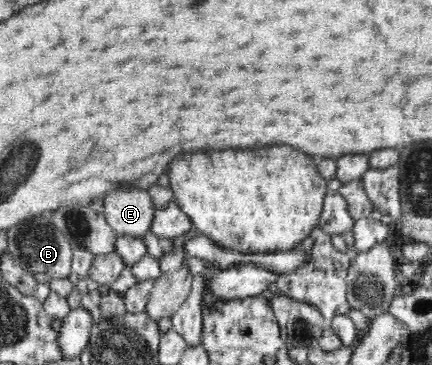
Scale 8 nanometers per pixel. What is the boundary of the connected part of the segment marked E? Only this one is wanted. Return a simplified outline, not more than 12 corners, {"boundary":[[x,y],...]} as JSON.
{"boundary":[[116,187],[104,215],[118,236],[142,238],[155,208],[144,188]]}

